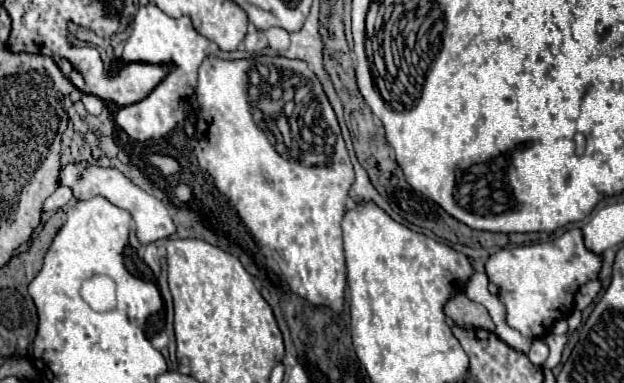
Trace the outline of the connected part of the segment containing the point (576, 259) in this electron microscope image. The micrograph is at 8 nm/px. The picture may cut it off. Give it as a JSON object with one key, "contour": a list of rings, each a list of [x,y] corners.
{"contour":[[[579,228],[567,230],[553,242],[503,248],[489,256],[485,264],[489,282],[499,288],[499,300],[505,304],[505,322],[525,336],[547,336],[553,322],[561,320],[573,308],[573,296],[579,286],[595,280],[601,272],[601,256],[585,248]]]}

